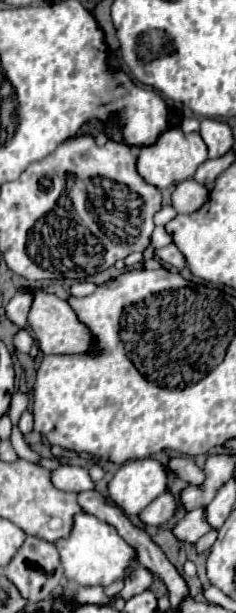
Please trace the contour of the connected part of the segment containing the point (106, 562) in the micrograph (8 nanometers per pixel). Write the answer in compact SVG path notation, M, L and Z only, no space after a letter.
M78 513L74 517L74 531L66 539L56 541L56 547L62 555L62 565L64 565L64 573L66 573L68 581L72 581L76 585L86 585L86 587L90 587L90 585L106 587L106 585L114 583L116 579L122 579L126 569L138 557L136 549L132 545L128 545L112 525L108 525L88 513Z

